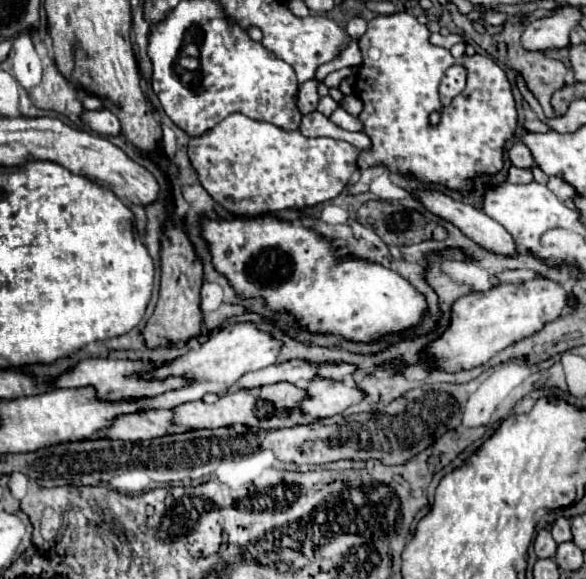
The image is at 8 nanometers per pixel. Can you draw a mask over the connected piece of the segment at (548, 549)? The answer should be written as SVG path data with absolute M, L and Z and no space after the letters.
M541 529L537 533L537 537L535 537L535 553L537 553L537 557L541 557L541 559L553 557L555 551L557 551L557 543L553 541L551 533L547 529Z

